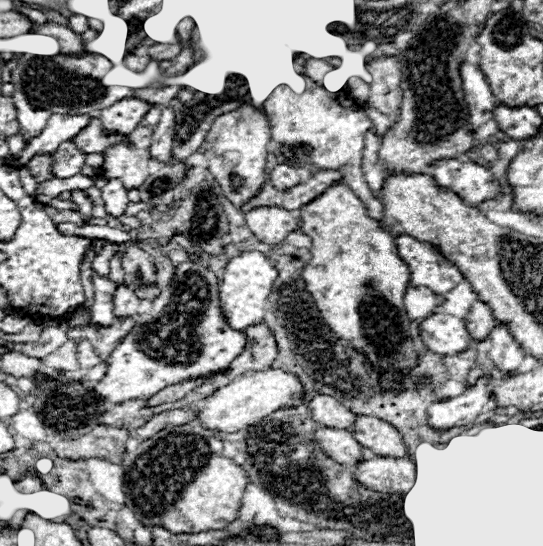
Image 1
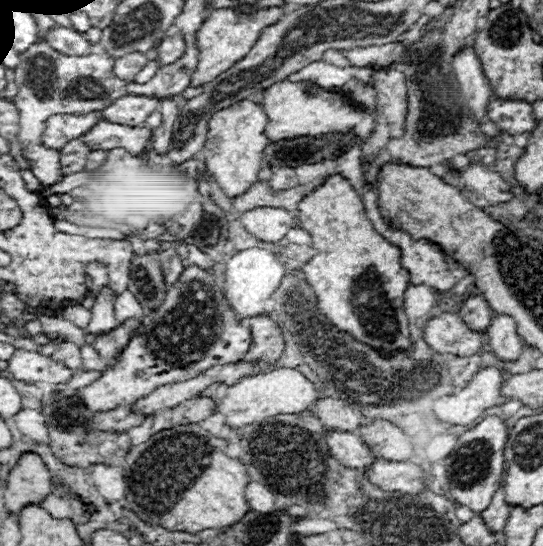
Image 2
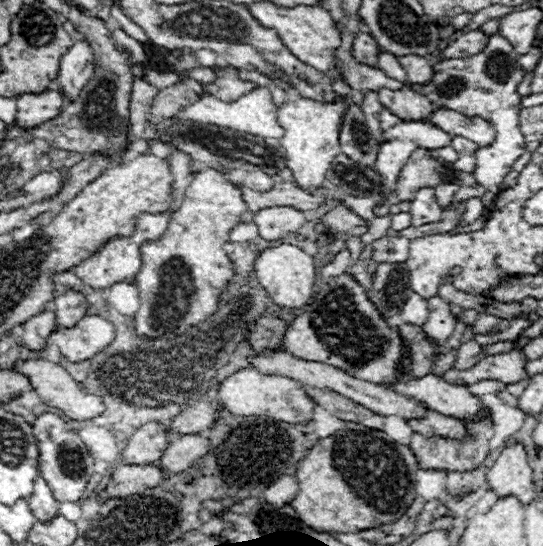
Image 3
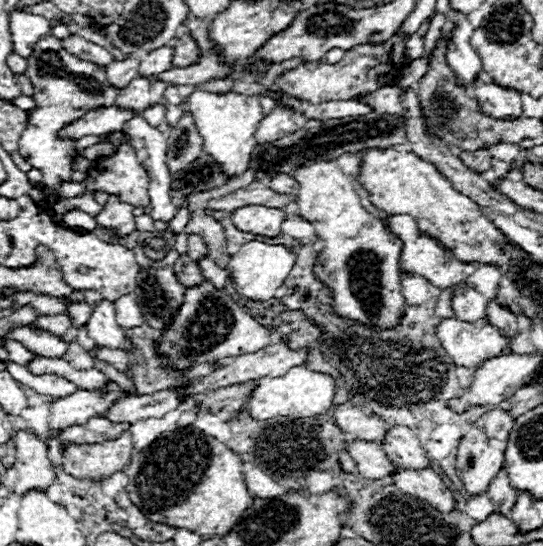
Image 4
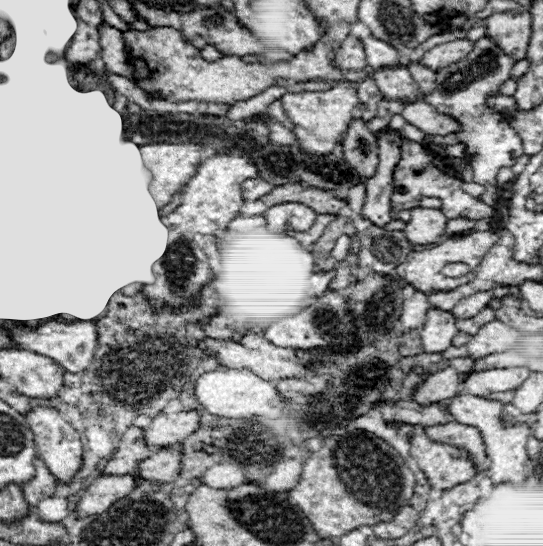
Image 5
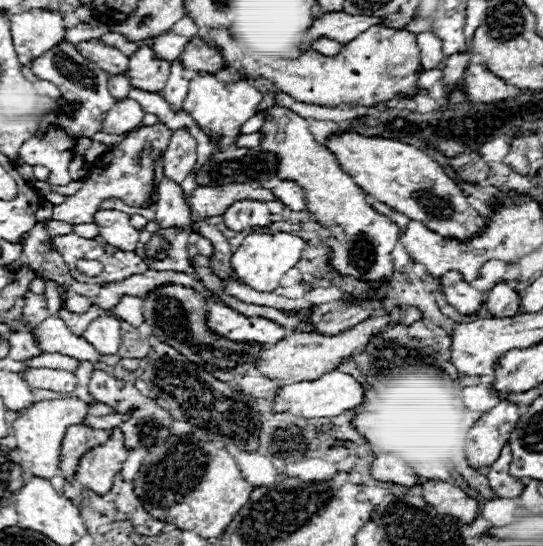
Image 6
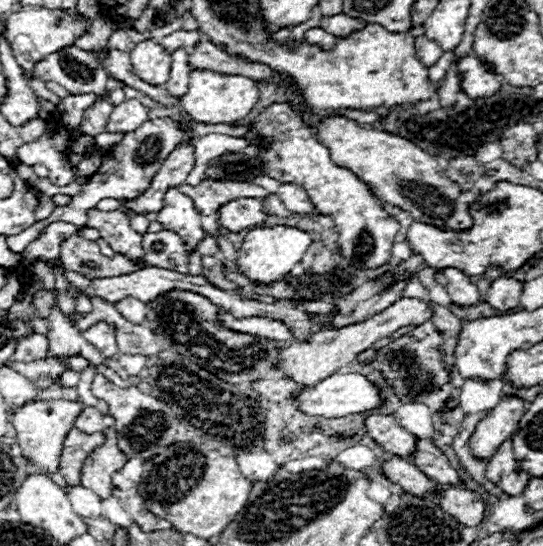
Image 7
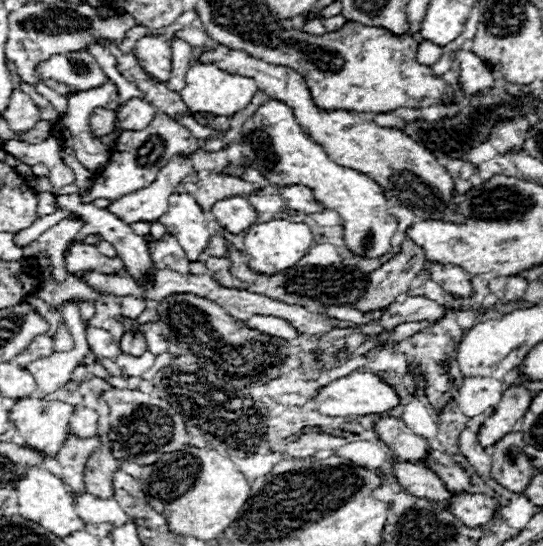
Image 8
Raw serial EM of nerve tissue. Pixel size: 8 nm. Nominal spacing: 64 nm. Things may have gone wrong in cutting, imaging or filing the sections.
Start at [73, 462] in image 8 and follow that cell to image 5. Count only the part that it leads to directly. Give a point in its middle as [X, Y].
[468, 439]

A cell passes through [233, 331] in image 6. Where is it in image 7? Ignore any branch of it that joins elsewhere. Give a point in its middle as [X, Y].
[263, 327]

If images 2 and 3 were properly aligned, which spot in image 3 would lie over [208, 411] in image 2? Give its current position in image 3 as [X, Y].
[334, 411]

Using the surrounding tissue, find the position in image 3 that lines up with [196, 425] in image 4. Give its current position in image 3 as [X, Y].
[346, 425]

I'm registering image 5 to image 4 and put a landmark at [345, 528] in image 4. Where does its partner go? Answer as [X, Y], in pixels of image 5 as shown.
[197, 528]

